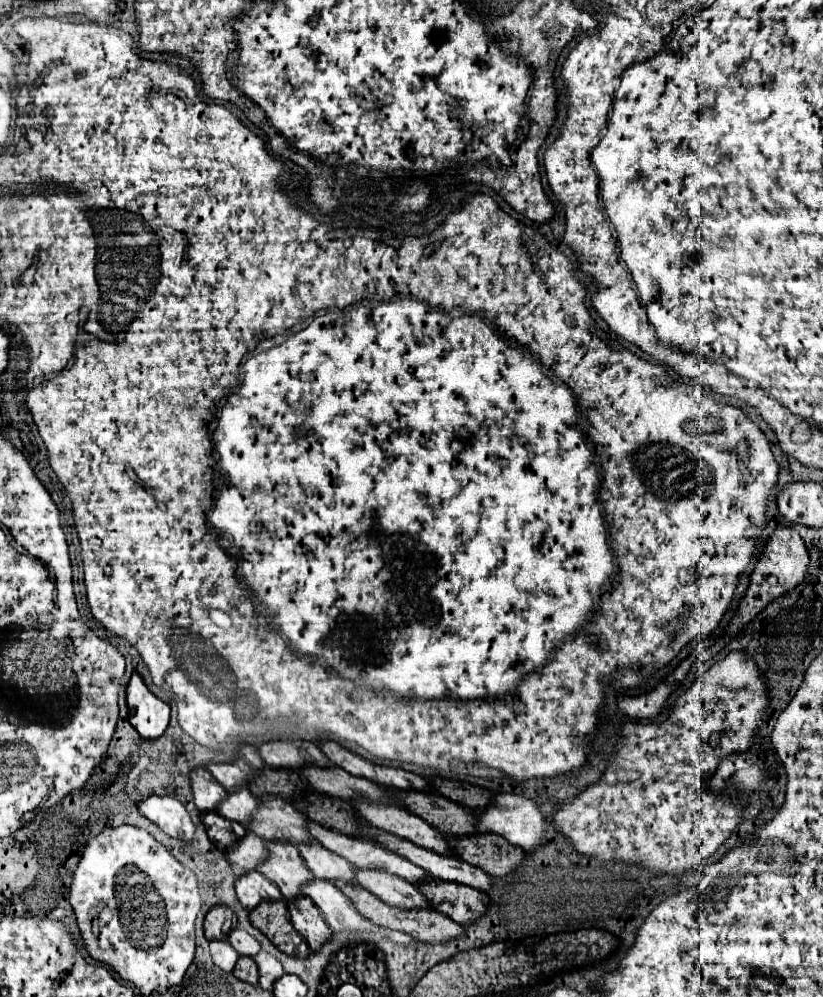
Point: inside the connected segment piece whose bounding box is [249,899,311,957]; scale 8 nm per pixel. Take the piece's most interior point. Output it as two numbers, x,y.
271,918

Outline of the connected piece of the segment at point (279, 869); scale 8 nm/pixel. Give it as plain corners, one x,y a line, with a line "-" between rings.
267,843
267,847
269,859
259,865
257,871
277,883
285,899
297,899
303,895
301,887
313,881
313,873
305,867
305,859
301,859
299,849
289,843

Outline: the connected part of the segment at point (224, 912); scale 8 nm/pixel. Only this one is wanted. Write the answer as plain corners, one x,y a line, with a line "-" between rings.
217,905
217,907
213,907
207,913
207,917
205,917
205,937
209,941
213,941
213,939
227,939
227,935
223,935
221,927
223,927
223,923
225,923
225,919
229,915
231,915
229,909
223,907
223,905

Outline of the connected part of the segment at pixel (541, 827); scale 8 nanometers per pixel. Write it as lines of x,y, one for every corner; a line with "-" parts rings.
501,793
501,795
495,795
493,805
489,805
479,815
479,827
477,829
481,833
485,833
485,831
497,833
497,835
505,837
509,843
513,843
525,851
533,851
533,849
545,845
545,825
547,825
547,821
545,821
545,817
543,817
543,813
535,801
519,797
519,795

